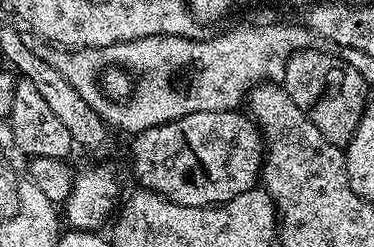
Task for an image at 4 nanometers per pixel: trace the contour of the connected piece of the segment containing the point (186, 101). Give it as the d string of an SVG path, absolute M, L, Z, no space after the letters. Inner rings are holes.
M268 22L265 26L236 26L225 34L214 35L213 38L146 36L138 40L119 42L113 46L103 46L100 50L74 50L54 46L42 36L34 33L29 33L24 42L35 56L56 68L86 104L100 114L109 127L121 126L124 130L139 132L173 122L182 116L190 116L190 112L218 112L243 107L252 89L259 86L261 82L283 83L286 64L290 56L294 56L294 52L299 50L313 49L318 39L313 30L302 24L279 26L276 22ZM106 68L127 70L134 79L131 95L123 104L117 104L107 97L102 89L102 75Z

